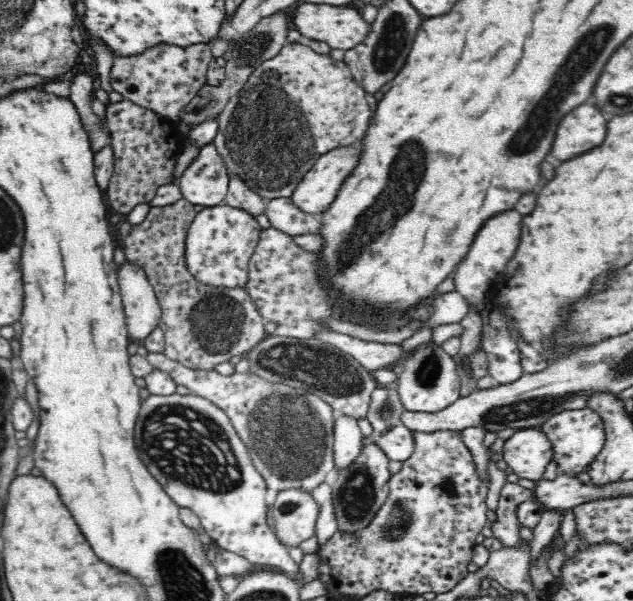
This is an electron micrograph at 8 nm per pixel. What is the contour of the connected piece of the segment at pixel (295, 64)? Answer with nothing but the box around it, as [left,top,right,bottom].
[213,43,374,199]

